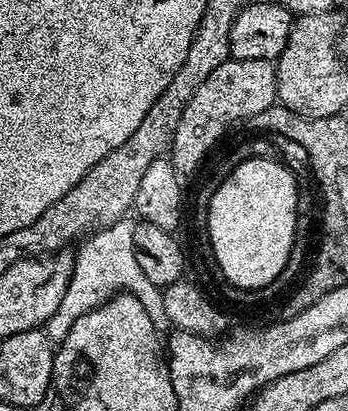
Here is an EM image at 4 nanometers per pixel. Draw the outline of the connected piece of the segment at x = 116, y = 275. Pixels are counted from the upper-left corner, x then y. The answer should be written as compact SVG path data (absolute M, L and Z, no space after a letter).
M124 217L115 223L106 224L102 229L96 230L86 240L88 243L80 251L77 251L75 268L71 274L69 285L65 289L65 297L61 297L59 311L53 313L51 320L45 324L45 330L52 340L64 339L69 333L69 329L73 328L73 321L77 317L81 317L92 311L93 308L107 302L118 291L136 295L141 301L141 305L145 305L149 317L156 325L167 323L162 290L155 287L153 281L149 281L149 277L145 277L141 265L137 265L139 253L136 251L133 241L135 223L129 220L130 218Z

